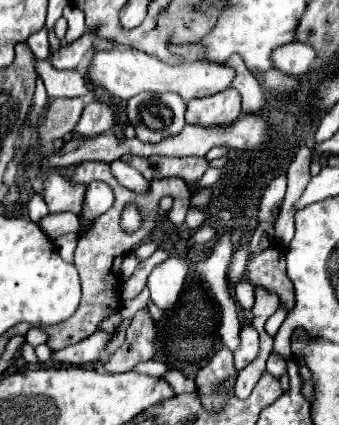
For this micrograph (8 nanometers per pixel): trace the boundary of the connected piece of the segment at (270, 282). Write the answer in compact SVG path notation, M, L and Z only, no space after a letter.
M268 246L260 254L254 254L246 266L246 280L254 288L264 288L280 298L286 312L294 308L294 284L286 276L286 254L280 246Z

